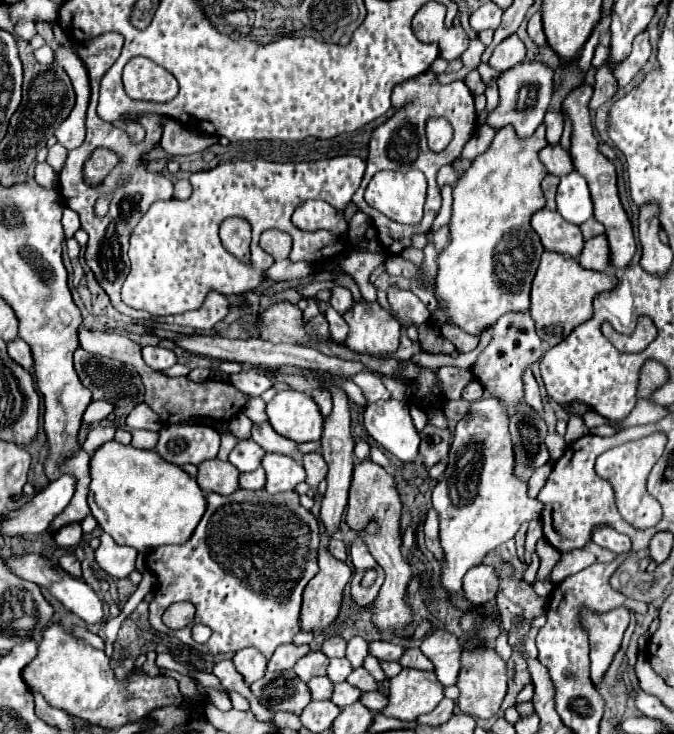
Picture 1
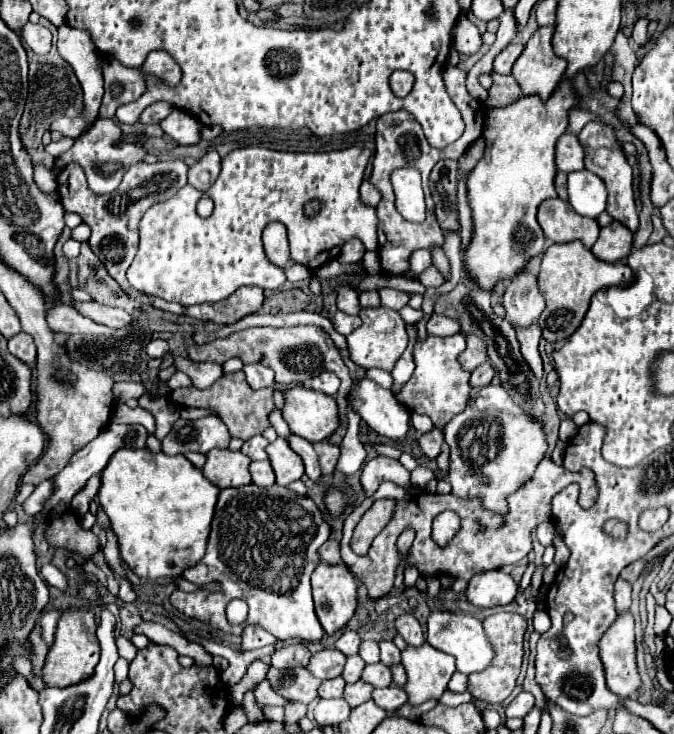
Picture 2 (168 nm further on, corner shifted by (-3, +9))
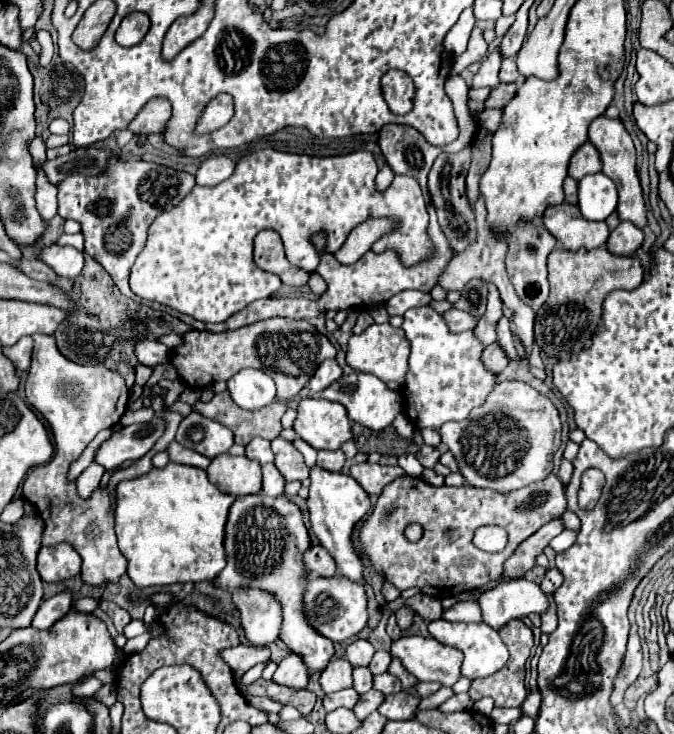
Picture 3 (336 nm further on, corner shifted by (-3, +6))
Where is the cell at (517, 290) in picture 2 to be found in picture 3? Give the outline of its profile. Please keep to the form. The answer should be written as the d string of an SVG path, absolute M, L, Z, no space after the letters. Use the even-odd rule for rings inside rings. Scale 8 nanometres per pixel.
M538 219L538 221L534 221L534 225L530 225L530 223L522 223L522 225L518 225L518 229L510 235L510 239L508 239L508 255L506 255L506 269L508 269L508 277L510 277L510 281L512 281L512 285L514 285L514 289L516 289L516 295L520 297L520 301L522 303L526 303L526 305L530 305L530 307L542 307L544 303L546 303L546 299L548 299L548 281L546 281L546 257L548 257L548 253L556 247L556 239L544 229L544 225L542 225L542 219Z

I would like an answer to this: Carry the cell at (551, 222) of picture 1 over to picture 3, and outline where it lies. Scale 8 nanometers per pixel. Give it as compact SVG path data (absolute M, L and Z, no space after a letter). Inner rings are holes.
M570 203L548 207L544 213L544 227L556 237L562 249L570 251L578 251L582 247L586 251L592 251L596 247L602 247L610 235L604 221L594 223L582 219L580 209Z

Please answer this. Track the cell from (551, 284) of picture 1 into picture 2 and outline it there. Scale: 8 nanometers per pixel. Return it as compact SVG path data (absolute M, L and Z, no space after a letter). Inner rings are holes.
M576 240L568 244L552 244L544 252L538 282L546 296L546 308L538 318L538 326L542 330L544 340L556 344L556 342L570 338L570 334L574 334L574 330L580 326L580 322L584 320L588 312L590 298L600 288L614 286L612 282L624 282L624 286L628 286L634 282L634 272L624 262L610 264L610 262L596 258L582 242Z

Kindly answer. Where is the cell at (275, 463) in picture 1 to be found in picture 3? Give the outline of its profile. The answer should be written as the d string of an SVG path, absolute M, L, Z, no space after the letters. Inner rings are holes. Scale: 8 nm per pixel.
M276 437L272 441L272 451L276 457L274 465L286 481L302 481L308 477L308 467L304 463L304 457L296 451L296 447L290 441Z

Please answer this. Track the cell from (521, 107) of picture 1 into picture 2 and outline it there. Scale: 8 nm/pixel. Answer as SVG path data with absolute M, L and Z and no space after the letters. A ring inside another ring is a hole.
M554 26L538 28L514 62L512 76L520 84L524 96L538 94L546 100L566 72L566 62L552 50L552 34Z

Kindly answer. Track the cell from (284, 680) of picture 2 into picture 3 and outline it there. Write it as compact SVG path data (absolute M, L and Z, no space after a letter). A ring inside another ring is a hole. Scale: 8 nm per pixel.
M258 679L254 681L248 689L242 691L244 695L262 695L262 697L270 697L274 701L280 701L284 705L292 705L296 707L304 717L312 711L314 703L316 703L316 695L308 689L290 689L284 685L278 685L274 681L264 681Z

